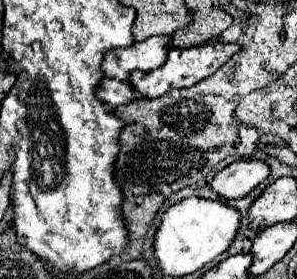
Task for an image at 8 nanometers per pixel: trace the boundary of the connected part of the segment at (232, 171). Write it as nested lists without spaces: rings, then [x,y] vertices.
[[[236,160],[214,176],[212,190],[224,200],[236,200],[250,194],[268,176],[270,168],[262,160]]]

